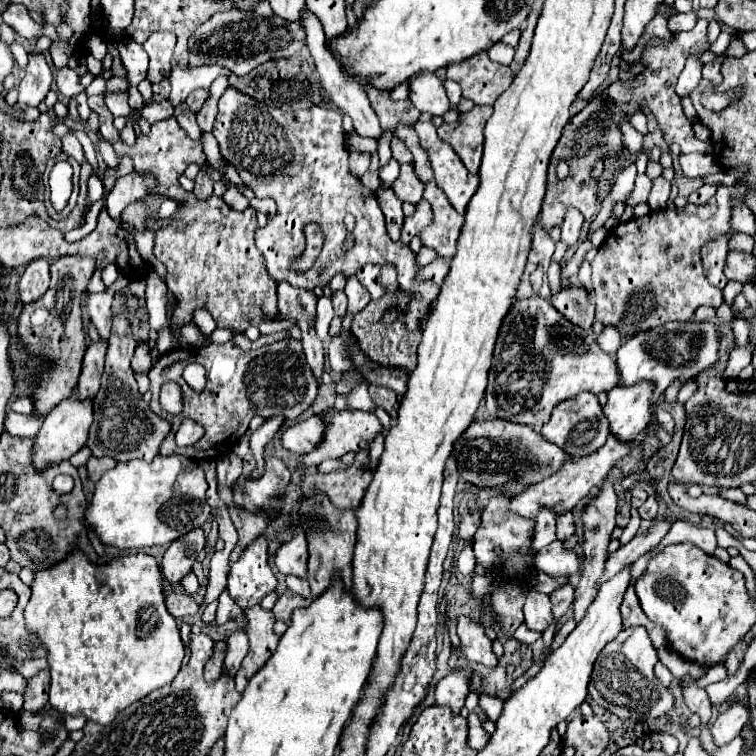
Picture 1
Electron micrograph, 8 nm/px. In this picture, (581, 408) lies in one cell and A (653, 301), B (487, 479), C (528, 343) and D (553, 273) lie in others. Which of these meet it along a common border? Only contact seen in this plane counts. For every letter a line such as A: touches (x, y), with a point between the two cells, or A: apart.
A: apart
B: touches (552, 442)
C: touches (563, 401)
D: apart

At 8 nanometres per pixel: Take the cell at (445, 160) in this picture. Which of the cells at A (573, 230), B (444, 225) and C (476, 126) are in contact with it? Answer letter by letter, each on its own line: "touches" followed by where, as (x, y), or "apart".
A: apart
B: touches (447, 197)
C: touches (455, 152)

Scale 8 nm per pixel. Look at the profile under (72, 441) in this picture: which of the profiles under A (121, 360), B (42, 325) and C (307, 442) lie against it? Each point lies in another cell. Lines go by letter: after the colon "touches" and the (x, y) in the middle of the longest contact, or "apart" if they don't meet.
A: touches (92, 421)
B: touches (58, 403)
C: apart

